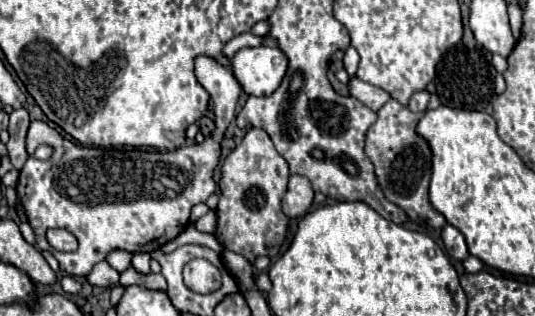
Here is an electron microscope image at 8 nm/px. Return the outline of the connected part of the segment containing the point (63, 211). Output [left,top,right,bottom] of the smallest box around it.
[17,55,241,277]

